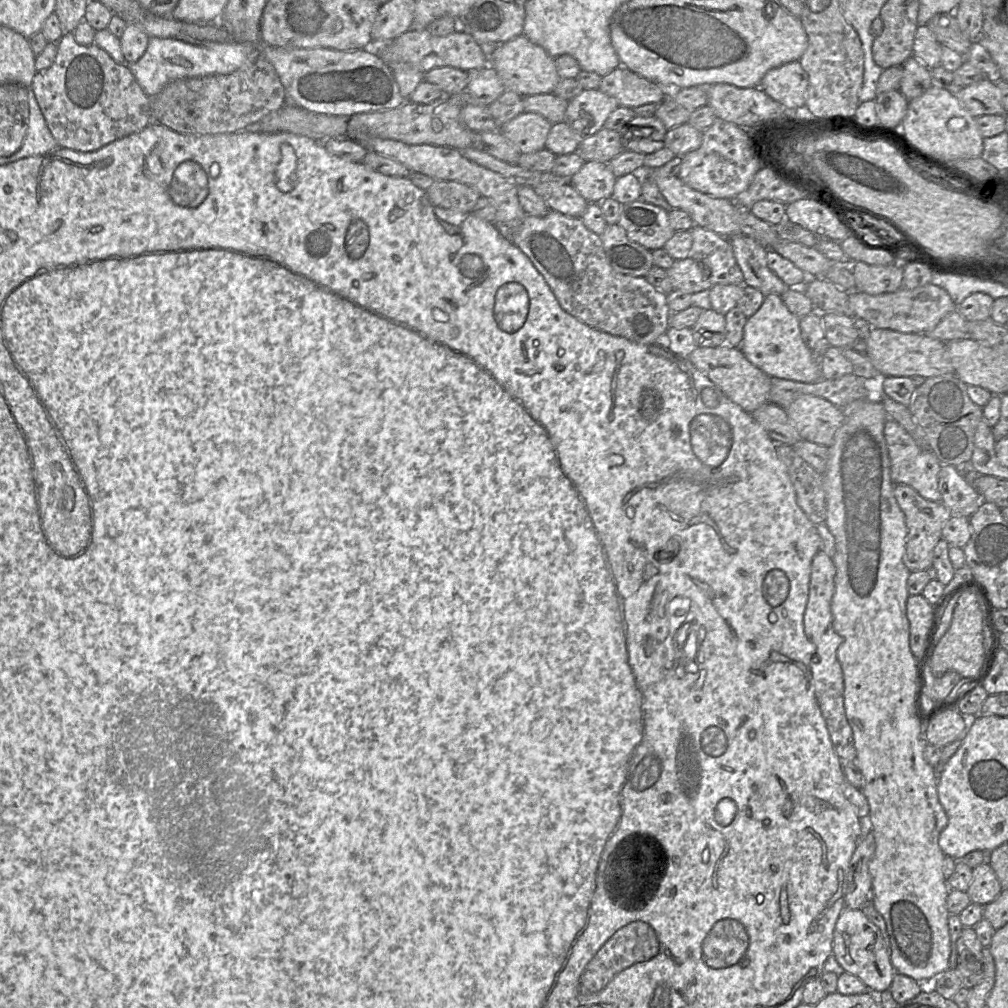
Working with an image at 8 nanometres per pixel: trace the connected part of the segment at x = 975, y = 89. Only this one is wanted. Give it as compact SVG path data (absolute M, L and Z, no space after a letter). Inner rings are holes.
M983 79L962 88L957 94L962 105L974 116L1006 115L1001 92L996 83Z

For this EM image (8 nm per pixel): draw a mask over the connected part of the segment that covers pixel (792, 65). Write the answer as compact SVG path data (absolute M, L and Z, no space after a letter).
M792 61L770 69L759 86L775 101L788 108L798 108L805 104L809 76L799 61Z

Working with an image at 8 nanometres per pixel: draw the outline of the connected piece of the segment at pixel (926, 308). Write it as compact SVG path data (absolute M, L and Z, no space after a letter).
M928 283L914 289L900 288L895 292L871 295L860 291L849 292L849 303L853 318L862 318L869 322L872 328L891 329L901 333L923 333L933 329L948 313L958 309L955 302L943 288Z

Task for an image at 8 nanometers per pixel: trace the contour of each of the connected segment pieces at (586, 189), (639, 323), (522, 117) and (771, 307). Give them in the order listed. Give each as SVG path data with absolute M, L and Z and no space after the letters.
M586 161L569 182L588 203L599 204L612 196L616 179L608 163Z
M554 210L543 217L527 215L512 243L530 259L543 276L560 306L579 321L601 332L641 344L665 341L671 315L667 294L656 289L645 277L616 272L608 261L600 236L589 230L581 218L566 216Z
M524 111L502 125L500 131L520 153L527 154L545 148L551 126L543 116Z
M765 295L758 311L747 318L740 350L745 357L769 377L813 383L822 378L812 350L801 336L799 318L783 302L781 295Z

